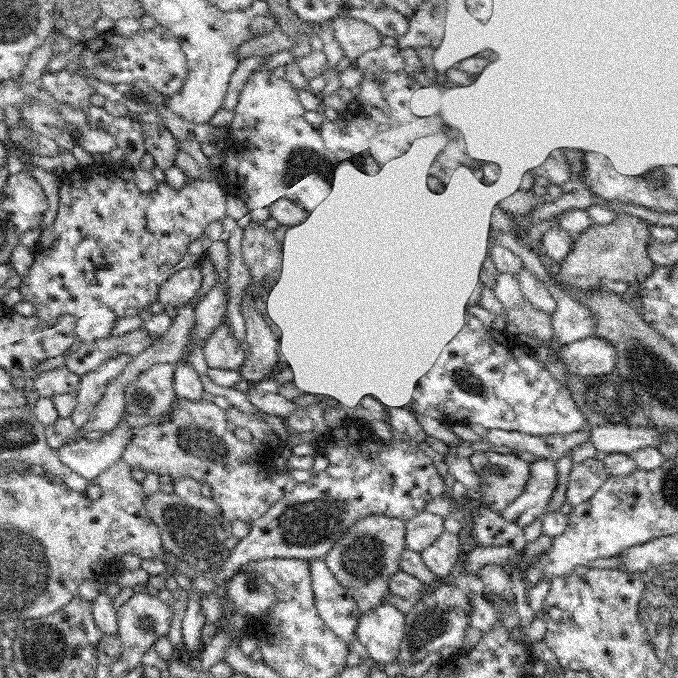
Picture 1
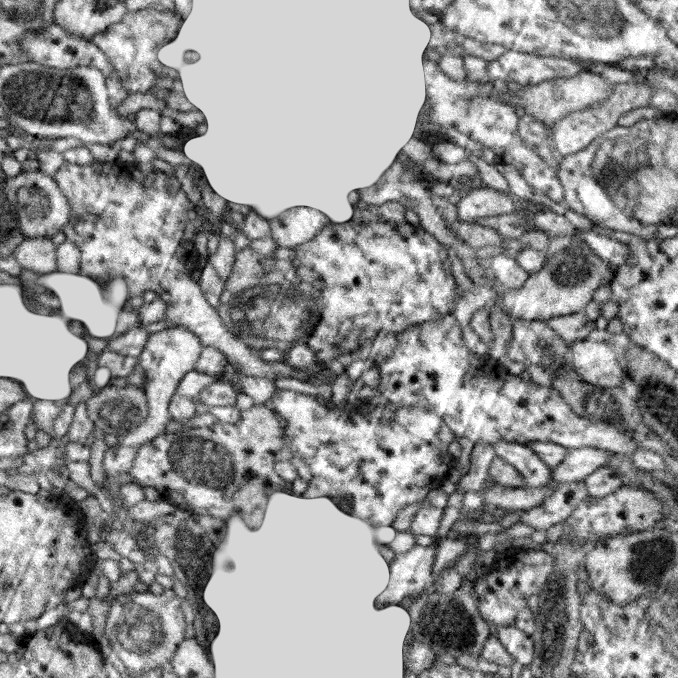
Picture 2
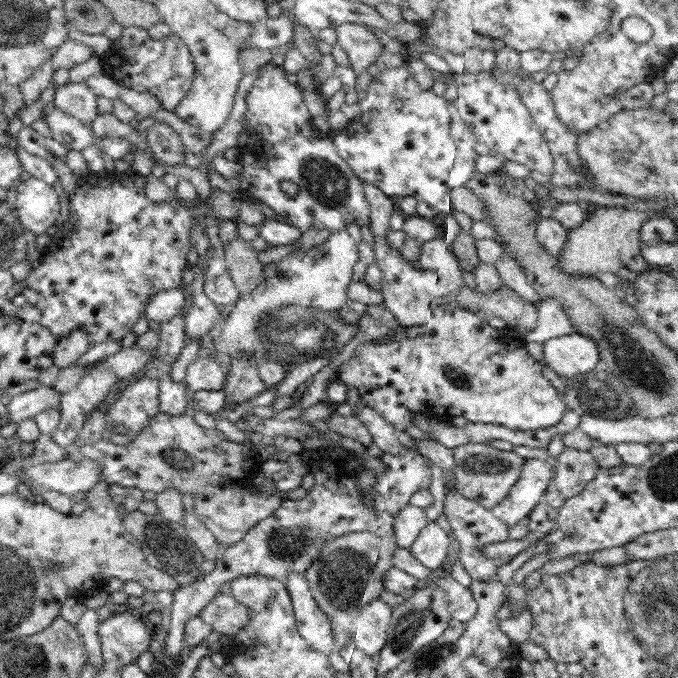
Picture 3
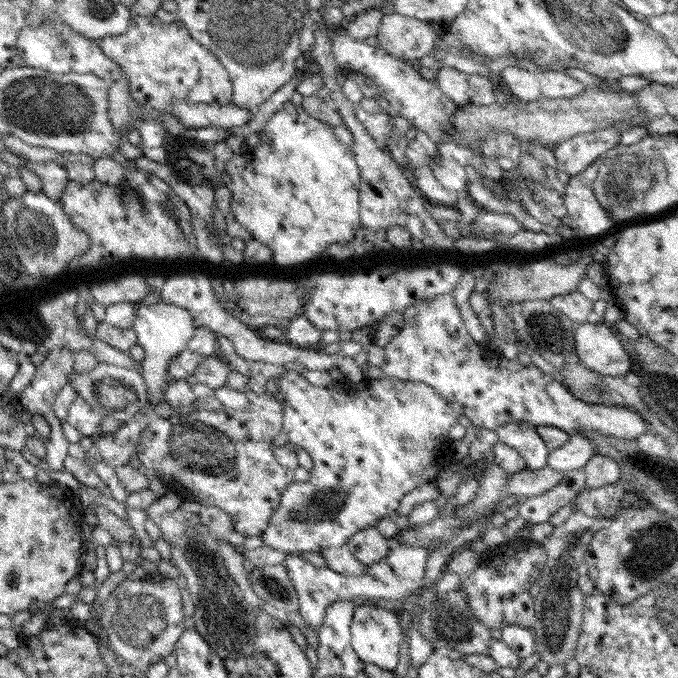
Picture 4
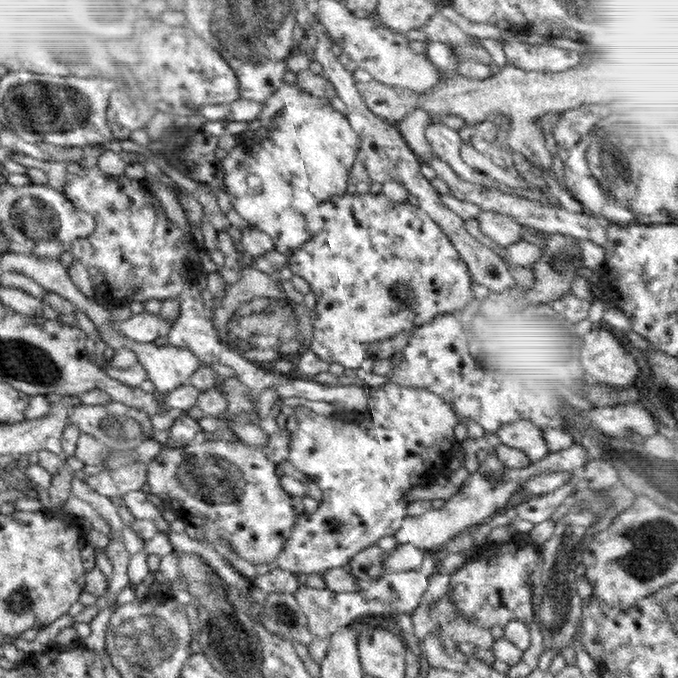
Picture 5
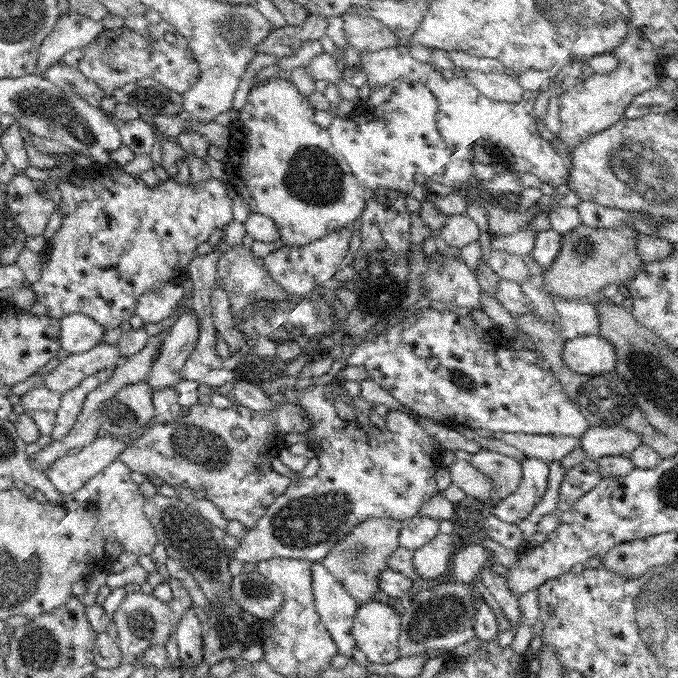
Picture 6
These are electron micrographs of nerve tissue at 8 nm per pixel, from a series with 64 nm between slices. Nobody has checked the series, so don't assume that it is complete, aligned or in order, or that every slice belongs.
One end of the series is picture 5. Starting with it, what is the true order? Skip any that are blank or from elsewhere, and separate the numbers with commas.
5, 4, 2, 6, 1, 3

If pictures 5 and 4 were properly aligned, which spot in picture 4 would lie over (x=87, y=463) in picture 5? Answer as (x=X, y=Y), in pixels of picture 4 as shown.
(x=81, y=434)

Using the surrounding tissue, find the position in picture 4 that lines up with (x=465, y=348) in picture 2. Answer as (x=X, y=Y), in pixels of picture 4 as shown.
(x=462, y=324)

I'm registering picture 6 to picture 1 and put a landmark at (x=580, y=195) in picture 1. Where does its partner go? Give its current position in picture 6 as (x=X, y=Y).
(x=574, y=195)

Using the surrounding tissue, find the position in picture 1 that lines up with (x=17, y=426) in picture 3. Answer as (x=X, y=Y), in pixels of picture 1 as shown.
(x=33, y=406)

